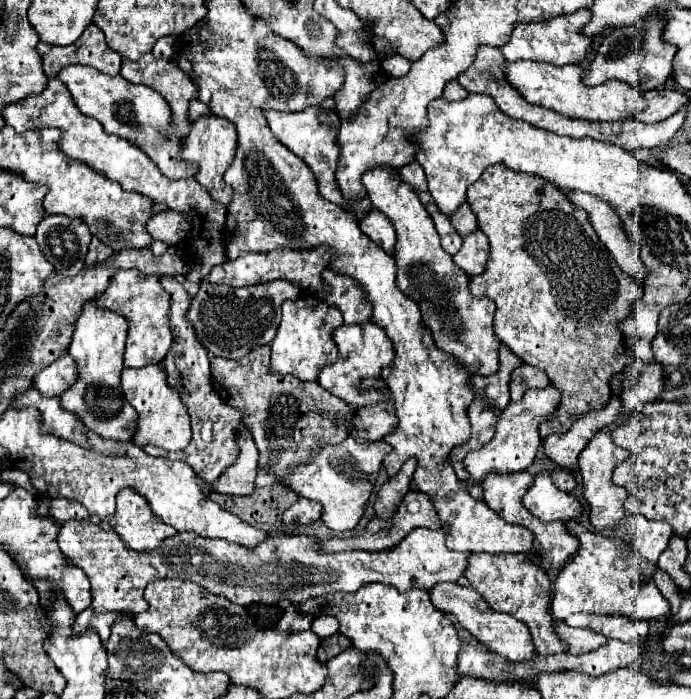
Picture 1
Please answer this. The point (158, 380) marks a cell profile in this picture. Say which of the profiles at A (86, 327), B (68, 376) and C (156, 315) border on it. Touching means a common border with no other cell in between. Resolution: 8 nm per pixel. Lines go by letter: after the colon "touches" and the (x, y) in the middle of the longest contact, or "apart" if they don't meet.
A: touches (129, 403)
B: apart
C: touches (142, 367)

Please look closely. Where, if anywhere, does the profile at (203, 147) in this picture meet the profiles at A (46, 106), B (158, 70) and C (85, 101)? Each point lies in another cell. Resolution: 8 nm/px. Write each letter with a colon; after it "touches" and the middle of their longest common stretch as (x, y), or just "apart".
A: touches (209, 192)
B: touches (188, 132)
C: touches (184, 160)

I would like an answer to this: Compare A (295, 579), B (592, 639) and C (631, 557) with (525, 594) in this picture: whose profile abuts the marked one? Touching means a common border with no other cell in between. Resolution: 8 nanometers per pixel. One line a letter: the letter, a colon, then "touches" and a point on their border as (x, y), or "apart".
A: touches (467, 564)
B: touches (557, 636)
C: touches (550, 603)

